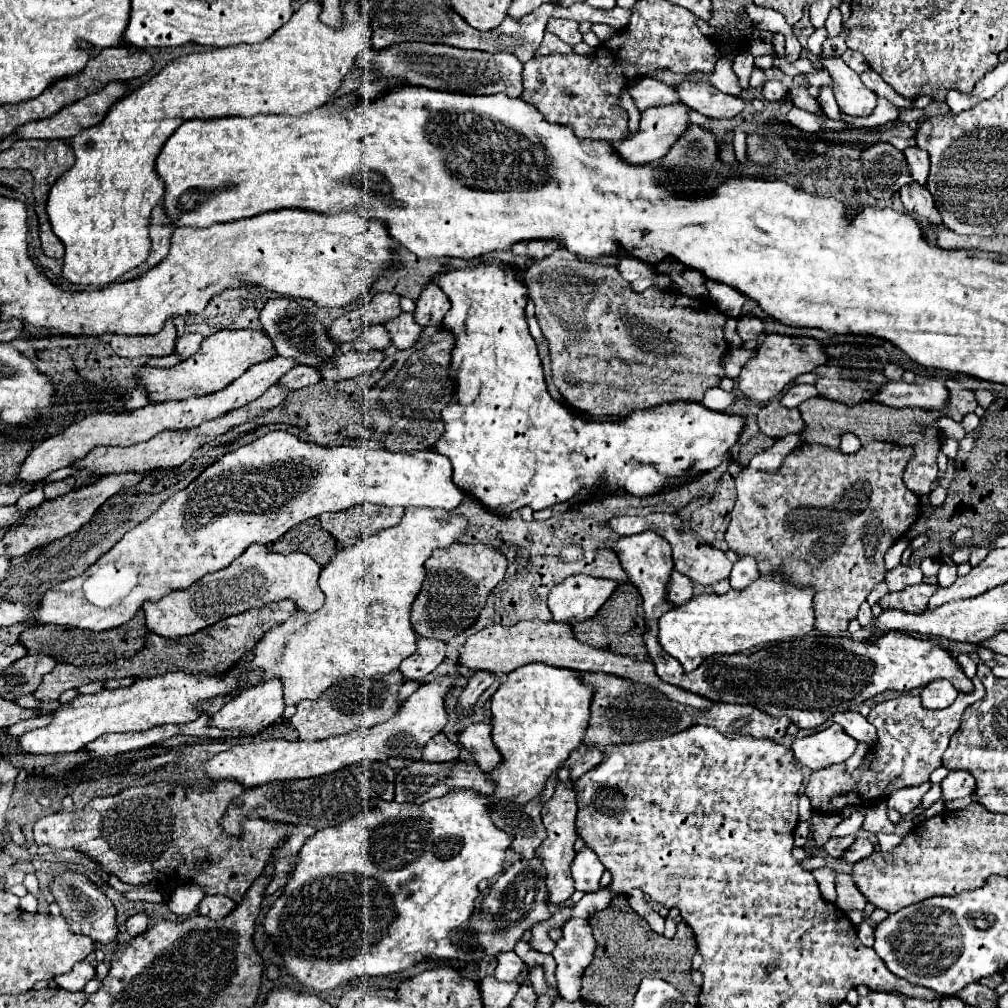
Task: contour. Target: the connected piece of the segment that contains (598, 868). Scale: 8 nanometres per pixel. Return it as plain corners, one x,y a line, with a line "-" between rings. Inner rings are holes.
584,847
582,851
576,853
576,859
572,863
572,877
574,877
574,887
578,891
584,893
600,891
602,873
604,873
604,865
592,849

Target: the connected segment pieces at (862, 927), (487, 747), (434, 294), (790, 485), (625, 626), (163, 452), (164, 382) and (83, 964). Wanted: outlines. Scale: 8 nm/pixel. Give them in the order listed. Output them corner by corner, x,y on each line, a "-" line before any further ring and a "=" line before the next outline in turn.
863,921
859,926
856,927
857,936
863,945
867,947
873,947
874,945
874,928
869,925
866,921
=
476,723
466,727
460,733
460,743
472,753
484,773
494,771
502,763
502,755
492,741
492,727
488,723
=
430,281
430,283
426,283
426,287
422,289
422,293
420,293
418,301
416,301
414,319
422,327
440,325
444,315
448,313
448,309
450,309
448,297
444,295
444,291
434,281
=
868,443
864,445
856,455
844,455
836,449
828,449
822,445
798,445
782,463
782,469
776,475
764,473
764,471
754,471
750,467
742,469
740,475
736,477
736,503
734,509
730,511
730,523
724,535
724,541
728,543
728,547
738,555
752,555
758,561
758,569
762,575
770,575
778,569
784,569
786,577
790,577
794,583
798,583
798,587
814,587
816,589
816,597
814,597
814,607
816,607
816,629
822,633
836,633
836,631
846,631
848,623
858,615
860,605
866,601
868,593
880,583
884,581
886,569
884,569
884,553
888,551
888,547
892,543
896,543
902,535
906,535
906,531
916,523
918,519
918,495
914,495
904,483
902,483
902,473
906,469
908,459
912,457
912,449
910,447
896,447
894,443
=
622,581
620,587
612,593
610,601
606,601
606,605
592,617
586,619
582,623
572,621
568,623
572,627
574,639
578,639
580,643
586,643
590,647
596,649
604,649
604,651
612,651
616,655
628,655
640,661
648,659
648,651
644,645
644,609
642,609
642,597
638,593
638,589
634,585
630,585
630,581
=
270,387
262,397
258,397
256,401
240,407
240,409
234,409
226,415
222,415
222,419
214,419
214,421
206,421
202,423
198,429
194,431
164,431
160,435
156,435
154,439
146,441
146,443
138,443
138,445
132,445
132,447
96,447
90,455
86,455
84,459
78,461
78,465
82,465
82,469
86,469
88,473
100,473
100,475
110,475
110,473
122,473
122,471
144,471
144,469
154,469
154,467
180,467
182,463
186,463
200,447
204,447
206,443
214,441
216,437
228,433
230,429
242,425
242,423
248,423
256,417
262,415
262,411
270,411
274,409
276,405
280,405
284,401
284,397
288,395
290,391
282,389
282,387
=
222,329
216,331
214,335
206,337
200,351
194,353
190,359
182,361
180,365
172,369
154,369
154,367
142,367
136,371
138,387
142,387
148,393
150,403
162,403
162,401
182,401
188,397
202,397
202,395
212,395
220,391
222,387
230,385
234,379
238,379
244,371
248,371
252,365
268,361
276,357
274,343
272,339
254,329
=
80,961
74,965
74,969
70,973
58,975
54,981
58,987
66,989
66,991
82,991
84,985
96,975
96,969
88,963
88,961

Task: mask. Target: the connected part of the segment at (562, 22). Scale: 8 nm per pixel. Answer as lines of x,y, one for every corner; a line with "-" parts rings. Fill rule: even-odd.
550,19
548,27
550,33
558,35
564,43
568,43
570,47
574,47
576,43
582,41
582,35
578,31
578,23
574,23
572,19

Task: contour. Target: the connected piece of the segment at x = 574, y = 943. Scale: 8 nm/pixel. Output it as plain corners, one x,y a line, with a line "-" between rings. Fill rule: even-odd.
570,919
562,927
564,935
556,943
552,957
556,959
556,981
560,997
566,1001
580,999
582,973
590,965
596,949
592,929
586,919

